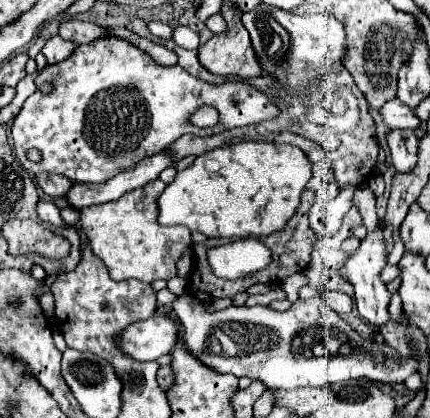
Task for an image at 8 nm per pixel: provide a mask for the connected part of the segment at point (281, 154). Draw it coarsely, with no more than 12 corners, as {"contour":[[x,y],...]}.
{"contour":[[291,144],[223,146],[177,172],[161,226],[285,228],[311,178]]}

